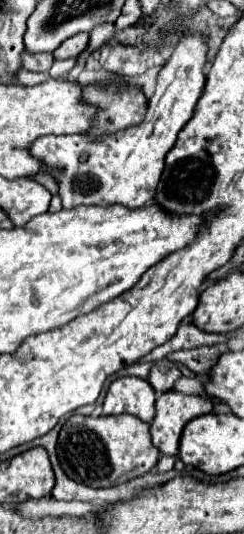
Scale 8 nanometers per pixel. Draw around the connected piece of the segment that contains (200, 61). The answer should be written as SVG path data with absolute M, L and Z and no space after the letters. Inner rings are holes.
M189 33L181 37L171 59L159 71L157 89L149 99L147 115L141 125L103 137L101 141L87 135L47 135L31 145L31 155L39 157L43 165L53 165L51 169L57 167L61 171L55 181L59 185L63 209L79 205L123 205L127 209L139 209L153 201L165 155L175 145L179 131L191 119L195 103L203 93L205 53L207 45L201 35ZM83 153L89 157L81 159Z

